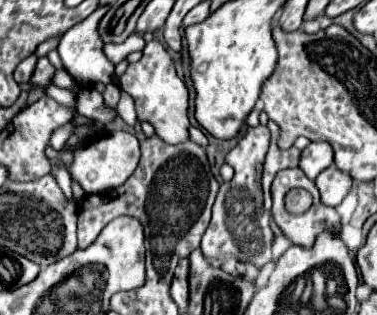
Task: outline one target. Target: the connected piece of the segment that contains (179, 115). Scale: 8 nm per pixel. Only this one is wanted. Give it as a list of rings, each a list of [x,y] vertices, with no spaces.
[[[151,39],[143,49],[143,57],[137,63],[129,63],[117,81],[119,89],[133,97],[137,119],[151,123],[159,139],[167,145],[179,145],[189,139],[189,93],[185,83],[177,77],[173,59],[161,41]]]

